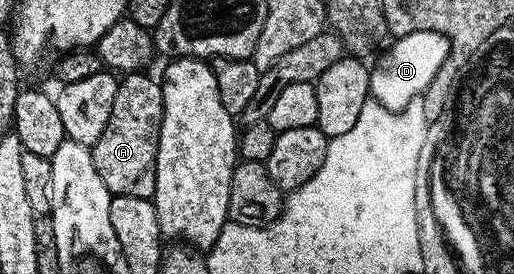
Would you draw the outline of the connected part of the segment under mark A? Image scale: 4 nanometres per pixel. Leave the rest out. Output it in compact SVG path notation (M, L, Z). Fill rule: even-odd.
M143 71L129 72L117 83L114 94L114 110L110 110L110 122L106 122L106 130L102 130L102 138L91 147L94 158L94 170L98 170L98 175L102 177L102 182L106 182L106 190L110 190L113 196L129 196L130 198L146 198L151 200L156 189L156 159L158 158L158 142L160 141L160 131L162 130L162 118L164 117L164 89L159 79L151 80L144 76Z

